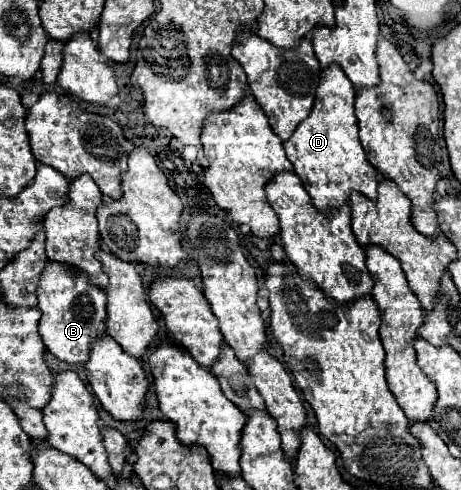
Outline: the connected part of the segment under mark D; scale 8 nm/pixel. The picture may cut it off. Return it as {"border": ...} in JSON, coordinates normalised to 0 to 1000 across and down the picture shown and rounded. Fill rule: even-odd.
{"border":[[[733,137],[698,145],[694,173],[685,182],[685,206],[672,235],[646,255],[629,288],[616,292],[620,320],[638,337],[638,353],[655,365],[659,386],[672,398],[672,414],[690,431],[716,431],[759,410],[768,390],[798,406],[820,406],[820,353],[798,333],[777,284],[777,247],[768,231],[772,186]]]}

